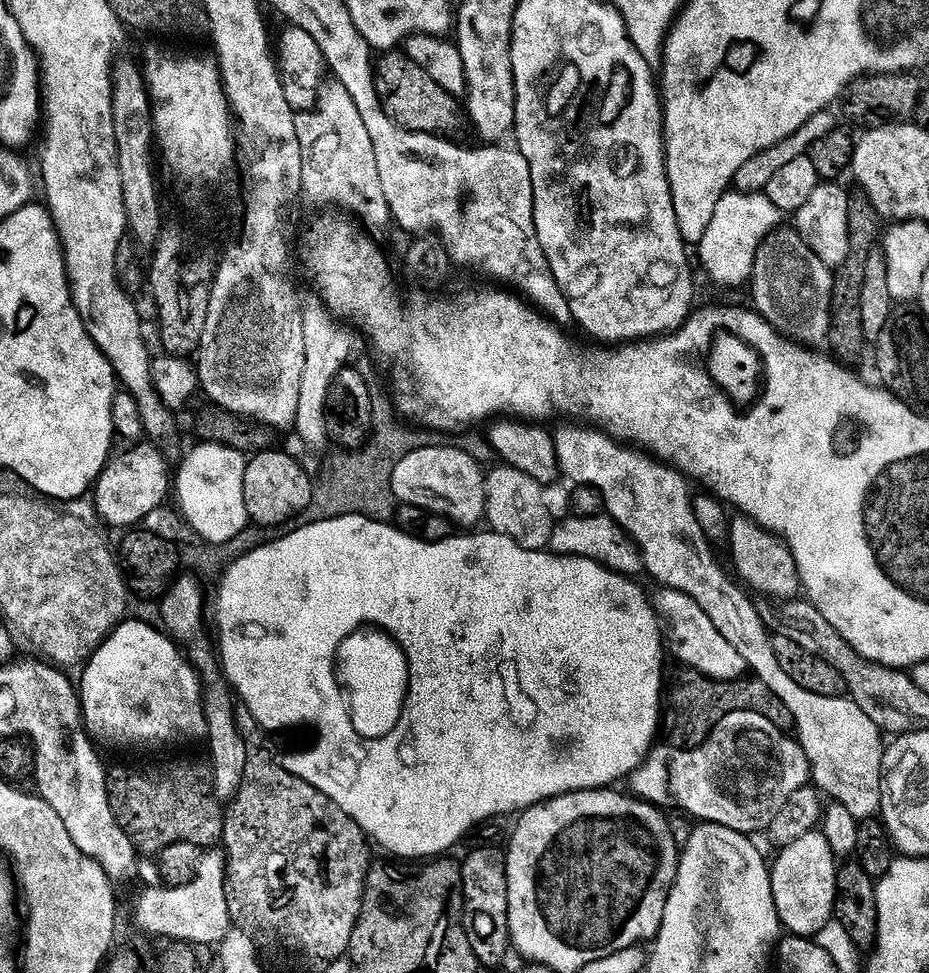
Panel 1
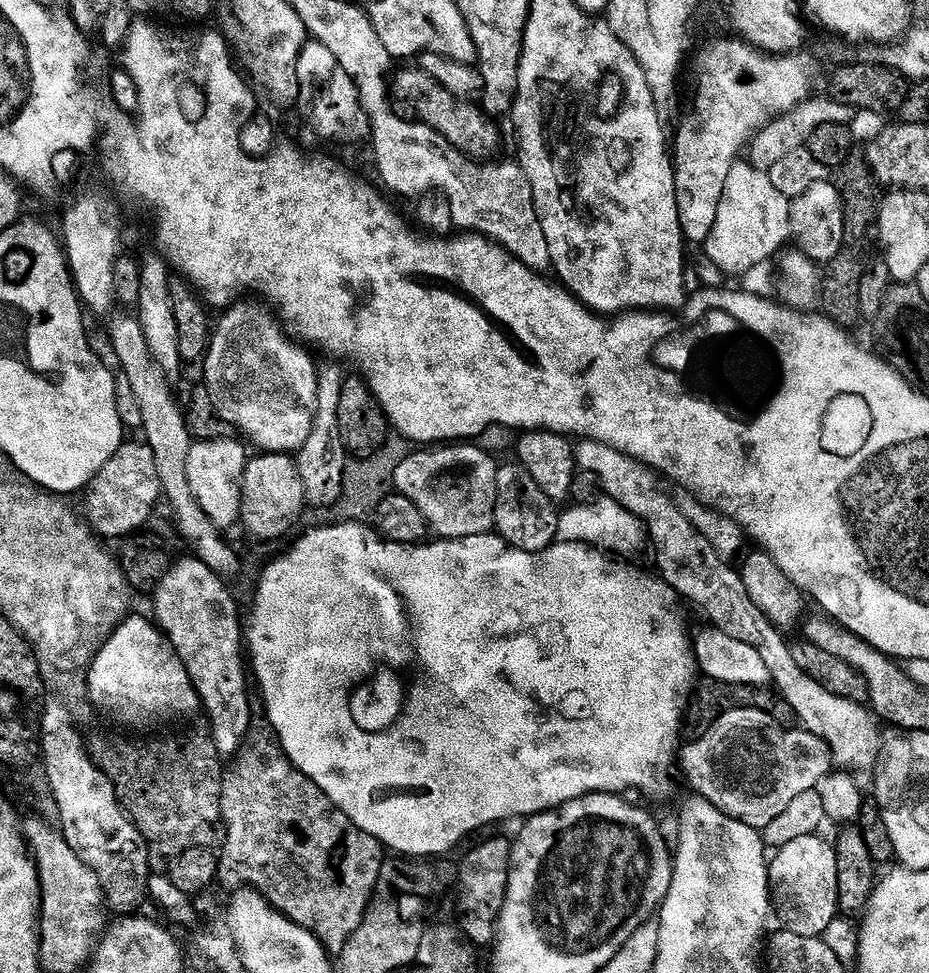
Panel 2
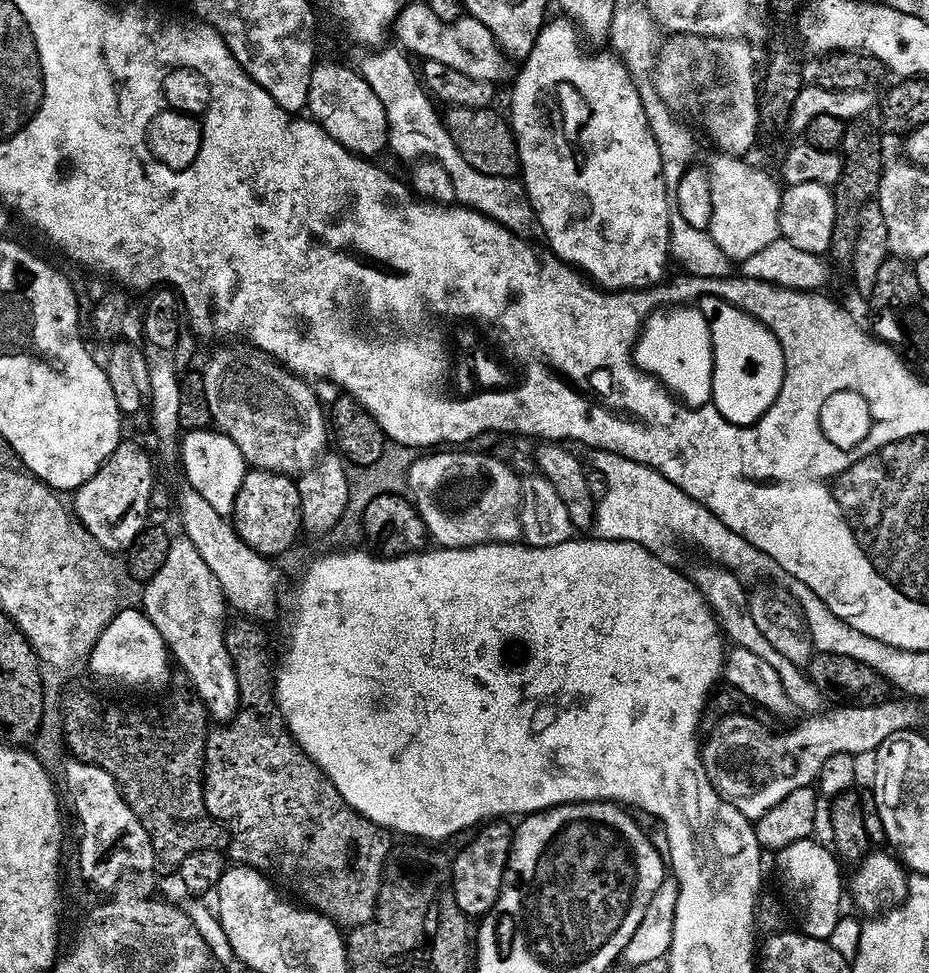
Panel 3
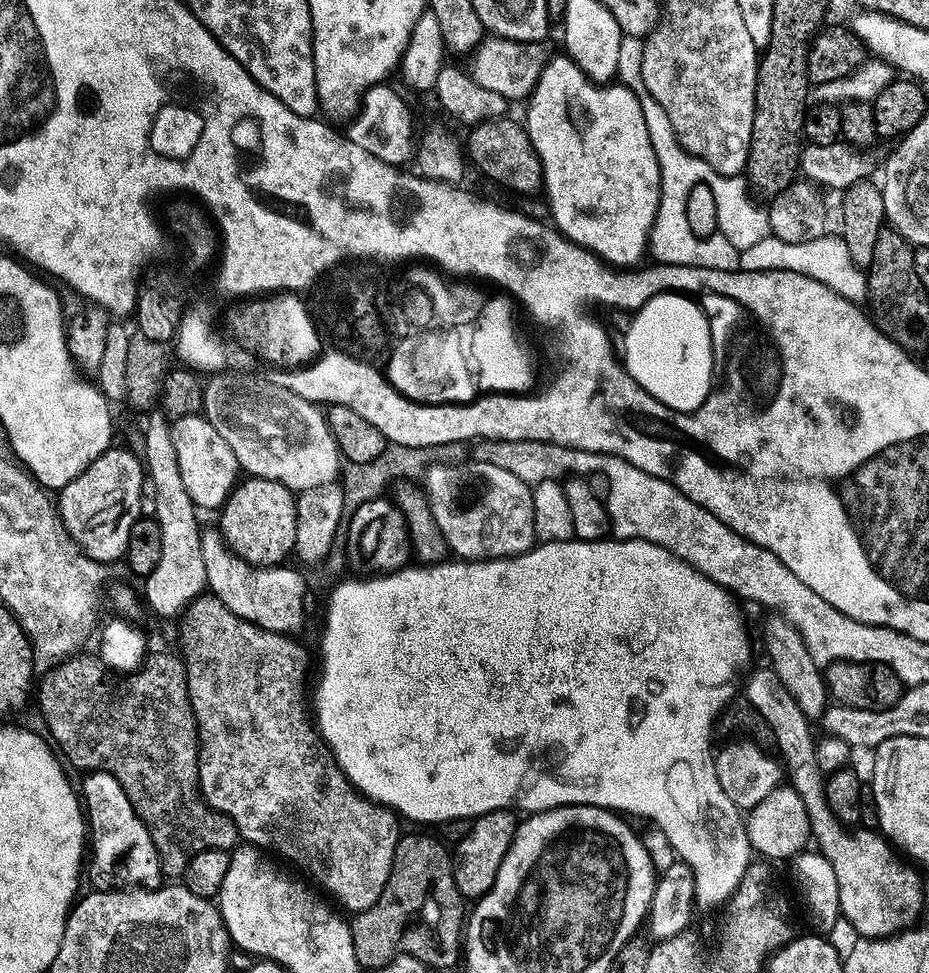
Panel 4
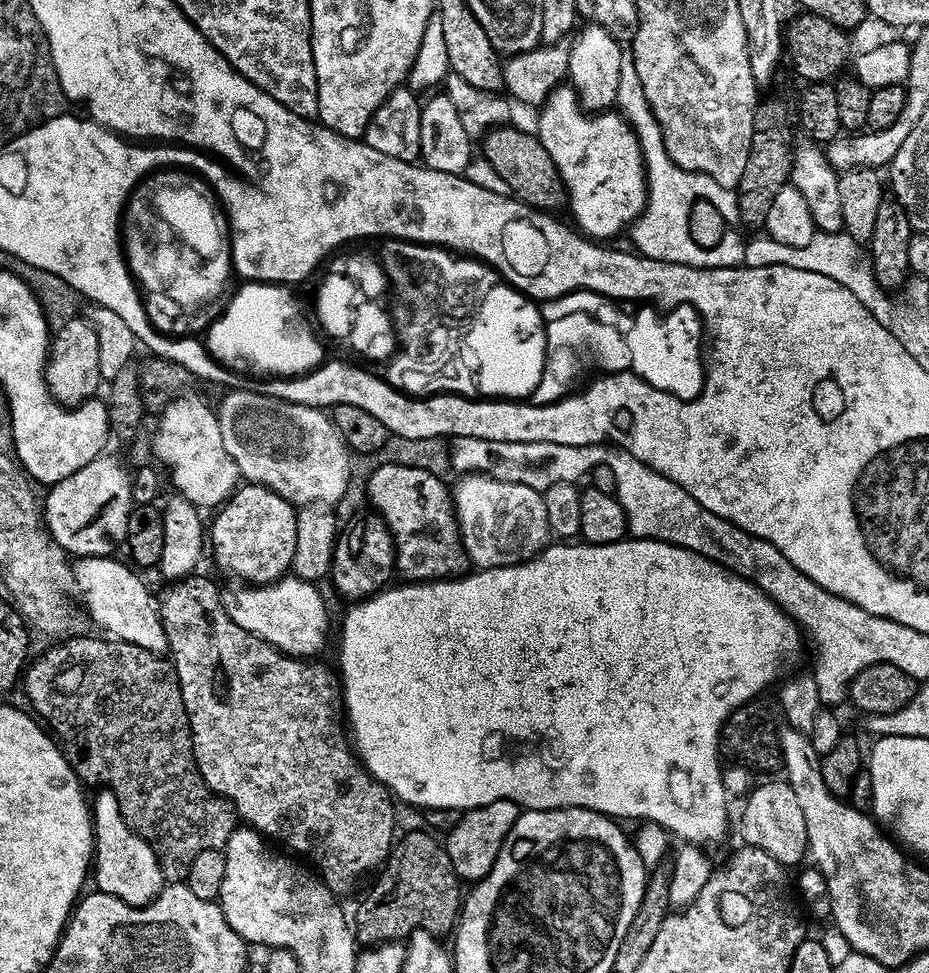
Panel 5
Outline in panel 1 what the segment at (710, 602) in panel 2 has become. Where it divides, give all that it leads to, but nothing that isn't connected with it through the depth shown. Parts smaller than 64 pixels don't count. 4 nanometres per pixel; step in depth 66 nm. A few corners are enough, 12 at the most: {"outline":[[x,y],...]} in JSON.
{"outline":[[596,426],[552,441],[657,585],[698,602],[792,715],[811,783],[880,812],[886,745],[847,695],[811,693],[712,557],[689,481]]}

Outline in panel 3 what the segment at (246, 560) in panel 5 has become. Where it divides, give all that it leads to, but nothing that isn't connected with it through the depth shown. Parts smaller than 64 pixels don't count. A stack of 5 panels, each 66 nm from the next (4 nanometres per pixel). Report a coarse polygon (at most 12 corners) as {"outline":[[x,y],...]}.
{"outline":[[245,471],[230,519],[258,554],[301,535],[297,481]]}

